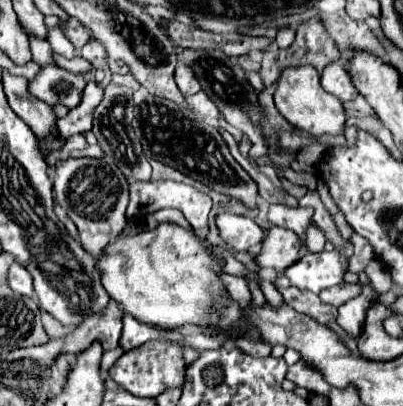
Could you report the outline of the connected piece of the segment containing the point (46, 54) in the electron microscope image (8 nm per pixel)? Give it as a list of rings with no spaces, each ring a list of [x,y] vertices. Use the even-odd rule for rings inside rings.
[[[31,40],[31,52],[33,52],[33,60],[41,66],[41,64],[55,64],[53,60],[53,50],[49,46],[47,40]]]

